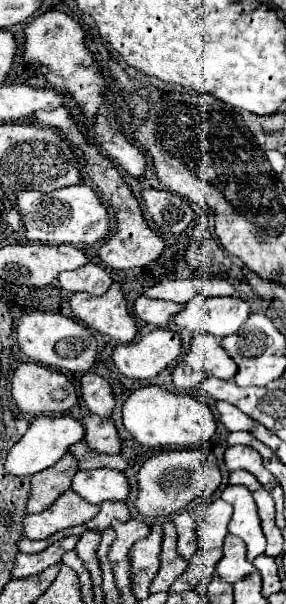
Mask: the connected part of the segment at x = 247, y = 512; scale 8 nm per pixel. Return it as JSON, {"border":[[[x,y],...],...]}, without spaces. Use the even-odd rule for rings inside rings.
{"border":[[[228,484],[222,490],[222,500],[232,502],[232,506],[234,506],[234,514],[228,524],[228,532],[246,542],[248,560],[254,562],[260,554],[264,554],[266,538],[262,534],[260,518],[258,518],[256,504],[254,504],[250,490],[246,490],[244,486],[230,486]]]}

